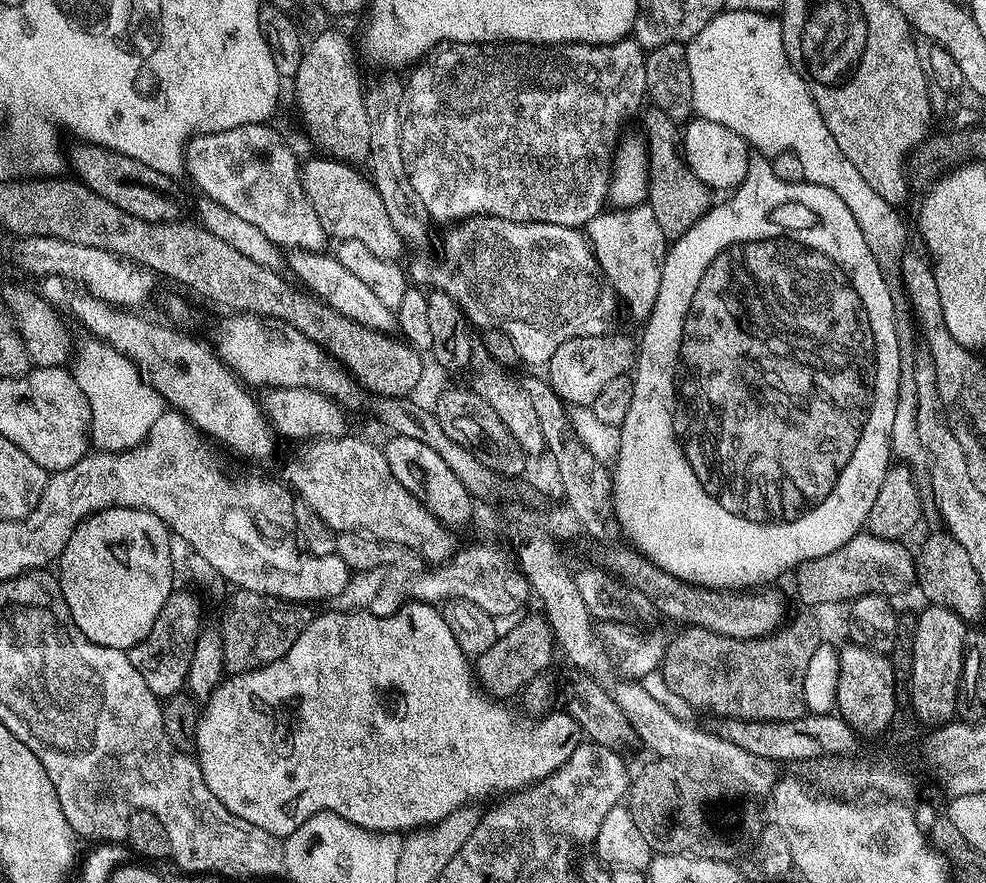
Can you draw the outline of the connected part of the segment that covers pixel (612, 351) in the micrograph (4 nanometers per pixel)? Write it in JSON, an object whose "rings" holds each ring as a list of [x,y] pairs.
{"rings":[[[612,335],[570,338],[570,342],[562,342],[562,346],[554,350],[546,365],[546,379],[565,405],[591,406],[612,379],[627,376],[635,369],[638,348],[634,340],[628,336]]]}

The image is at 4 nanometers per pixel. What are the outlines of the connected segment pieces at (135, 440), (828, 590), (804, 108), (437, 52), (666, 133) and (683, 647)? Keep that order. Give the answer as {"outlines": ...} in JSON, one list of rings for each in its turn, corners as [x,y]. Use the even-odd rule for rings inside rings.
{"outlines":[[[[108,350],[105,351],[104,361],[101,364],[86,364],[75,371],[78,386],[85,392],[87,399],[96,396],[96,413],[92,415],[91,426],[98,426],[104,434],[104,444],[125,444],[129,448],[136,447],[148,436],[150,426],[158,422],[158,418],[166,410],[164,399],[150,385],[144,382],[140,371],[122,354]]],[[[862,530],[850,542],[838,546],[822,558],[810,558],[794,569],[796,596],[805,604],[805,609],[816,610],[823,604],[847,605],[859,596],[875,594],[896,598],[899,592],[913,587],[916,578],[916,562],[913,553],[904,549],[899,540],[878,538],[873,532]]],[[[721,10],[715,18],[706,26],[702,26],[702,30],[694,39],[689,40],[687,45],[688,61],[690,62],[690,82],[696,84],[696,97],[694,98],[694,106],[696,107],[695,115],[701,120],[709,120],[710,122],[718,122],[726,124],[730,130],[734,130],[734,134],[738,134],[753,149],[759,150],[763,155],[771,158],[779,154],[779,152],[795,151],[798,158],[802,158],[802,166],[804,167],[804,180],[810,184],[821,184],[830,190],[834,190],[834,194],[838,194],[838,198],[842,198],[842,202],[846,202],[846,206],[854,214],[854,218],[858,222],[861,232],[868,239],[868,243],[873,246],[884,244],[896,232],[896,212],[897,209],[891,204],[887,204],[875,190],[870,186],[870,182],[866,182],[866,178],[862,178],[862,174],[858,174],[858,170],[854,170],[854,162],[850,162],[850,158],[846,158],[846,154],[842,154],[842,150],[838,150],[838,142],[834,142],[834,134],[830,134],[830,130],[826,126],[826,122],[822,118],[822,114],[818,110],[818,106],[814,102],[814,98],[810,94],[808,84],[799,74],[792,69],[792,64],[788,60],[788,55],[784,49],[784,39],[782,38],[782,26],[779,19],[775,15],[766,12],[747,12],[746,10]]],[[[625,38],[616,40],[613,44],[513,44],[511,42],[497,42],[494,44],[457,44],[455,42],[445,42],[436,45],[431,52],[427,53],[415,65],[416,68],[409,76],[406,76],[404,86],[404,97],[402,98],[402,162],[406,166],[406,174],[410,174],[410,186],[414,186],[414,191],[418,198],[422,198],[422,206],[426,206],[429,217],[433,221],[448,220],[447,222],[459,222],[469,216],[497,216],[506,218],[510,222],[526,222],[527,224],[557,224],[567,228],[583,229],[599,213],[605,211],[608,200],[608,187],[612,182],[612,168],[616,159],[616,150],[622,143],[620,135],[624,132],[628,120],[632,120],[641,115],[646,104],[648,91],[646,90],[646,66],[644,65],[645,49],[636,43],[635,39]]],[[[648,106],[643,109],[644,137],[642,143],[648,153],[648,199],[646,201],[658,218],[665,238],[686,234],[706,215],[714,203],[713,189],[708,188],[688,168],[682,155],[682,136],[678,126],[662,110]]],[[[815,615],[796,616],[785,619],[775,632],[756,638],[726,638],[710,630],[691,626],[680,630],[668,642],[664,651],[662,671],[666,686],[677,696],[684,698],[692,708],[701,713],[712,711],[716,716],[729,716],[732,722],[748,720],[797,720],[805,715],[802,686],[806,682],[806,670],[810,658],[822,642],[820,624]]]]}

